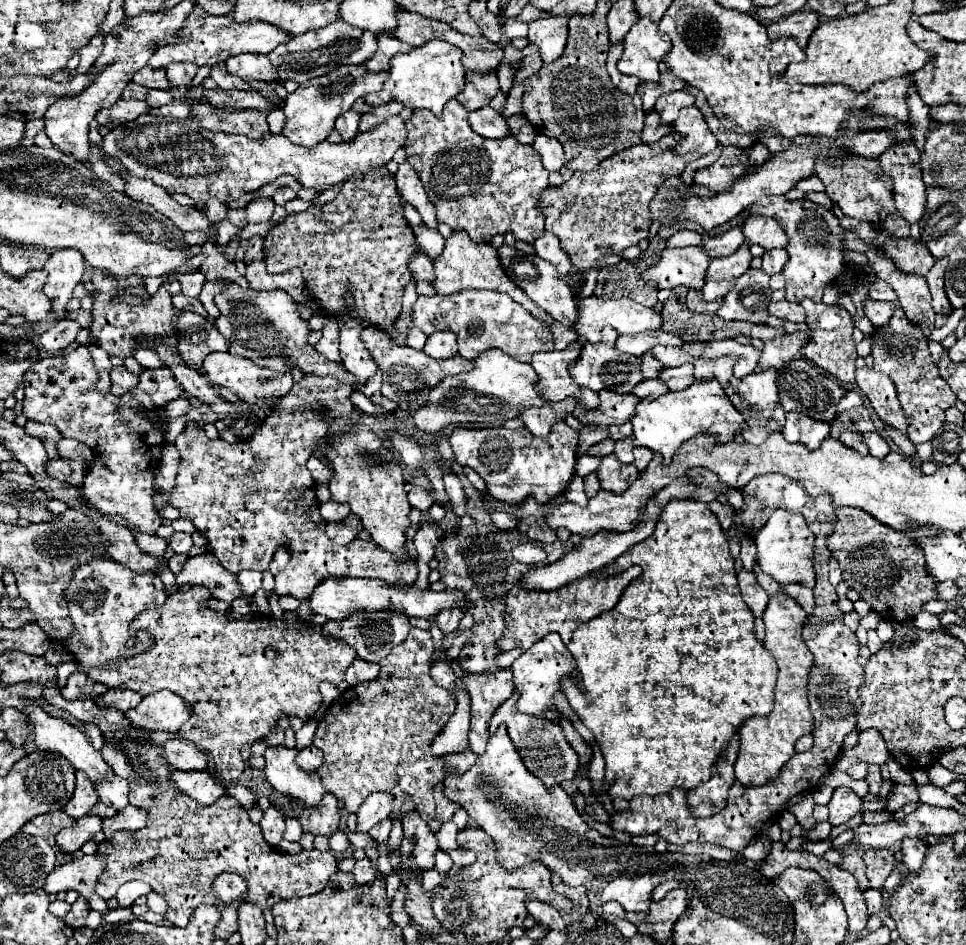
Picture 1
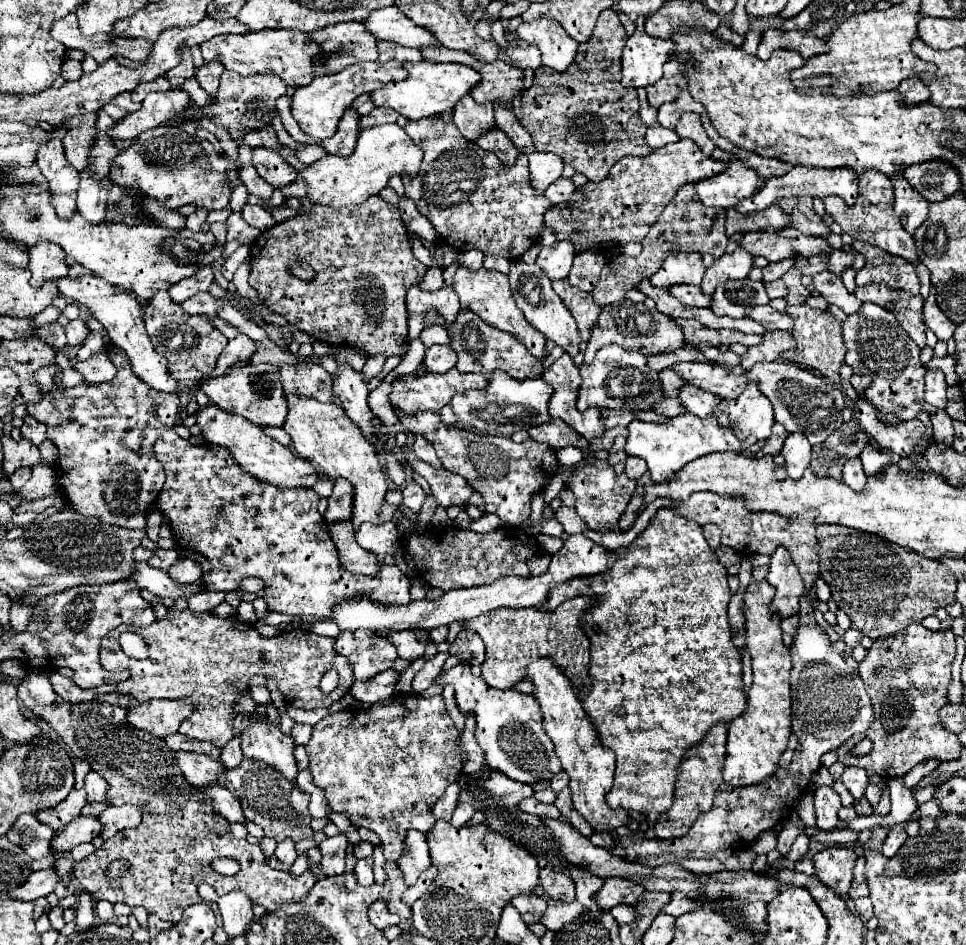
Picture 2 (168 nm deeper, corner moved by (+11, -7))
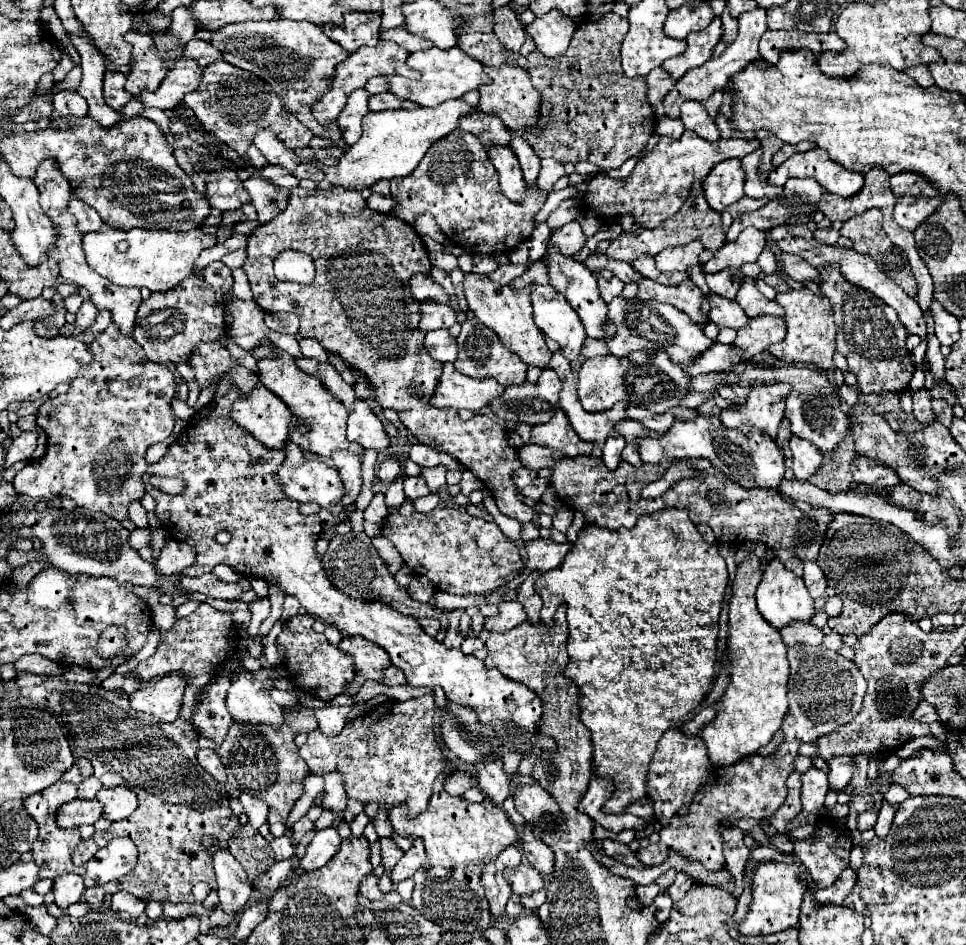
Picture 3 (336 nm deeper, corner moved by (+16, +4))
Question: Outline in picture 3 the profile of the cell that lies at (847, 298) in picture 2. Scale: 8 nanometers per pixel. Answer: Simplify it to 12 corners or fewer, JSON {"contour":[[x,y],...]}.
{"contour":[[782,255],[784,271],[794,281],[816,281],[820,273],[796,255]]}

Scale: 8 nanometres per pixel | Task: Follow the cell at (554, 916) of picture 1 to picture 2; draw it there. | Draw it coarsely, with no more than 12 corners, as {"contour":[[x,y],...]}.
{"contour":[[535,892],[517,894],[511,902],[521,914],[547,908],[547,900]]}

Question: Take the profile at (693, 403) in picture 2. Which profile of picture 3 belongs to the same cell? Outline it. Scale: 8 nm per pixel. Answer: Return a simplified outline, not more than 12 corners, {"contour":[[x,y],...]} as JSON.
{"contour":[[718,393],[708,397],[700,407],[700,415],[718,415],[732,401]]}

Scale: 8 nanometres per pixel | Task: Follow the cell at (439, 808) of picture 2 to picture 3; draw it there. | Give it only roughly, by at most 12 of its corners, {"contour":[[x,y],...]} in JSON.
{"contour":[[456,771],[446,777],[444,791],[464,795],[472,787],[470,773]]}

